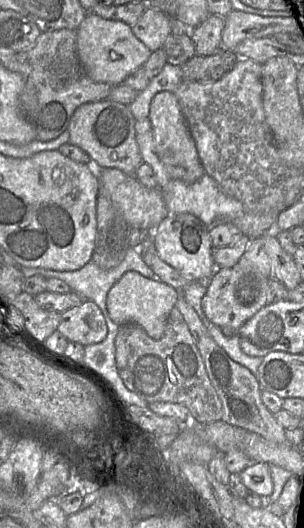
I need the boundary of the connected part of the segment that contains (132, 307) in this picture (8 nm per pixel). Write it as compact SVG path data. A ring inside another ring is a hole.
M127 271L107 293L106 307L111 320L118 326L133 323L145 330L154 340L162 337L167 318L175 307L178 290L161 282L150 280L138 272Z

